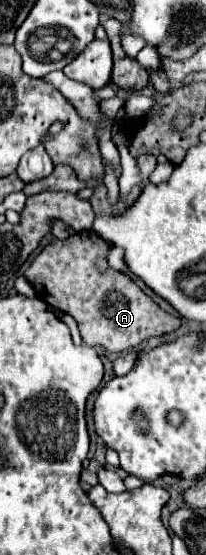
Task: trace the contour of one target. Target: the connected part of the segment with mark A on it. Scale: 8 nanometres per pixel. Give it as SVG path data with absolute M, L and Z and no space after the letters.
M82 231L82 233L74 233L68 239L52 239L40 253L38 257L32 261L32 265L26 269L24 277L34 285L38 297L48 303L50 307L68 313L76 319L80 335L84 339L86 345L90 347L104 347L106 351L118 353L118 351L126 351L132 349L136 345L140 345L142 341L156 337L156 335L164 335L170 331L176 331L180 327L180 319L162 311L140 287L136 287L132 283L132 279L120 271L114 271L108 263L106 263L106 253L110 251L110 247L106 245L104 239L100 239L94 231Z

